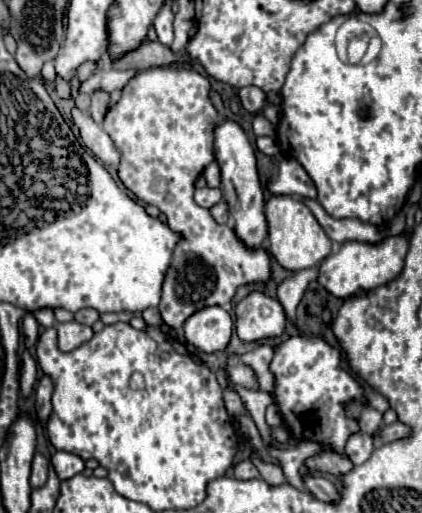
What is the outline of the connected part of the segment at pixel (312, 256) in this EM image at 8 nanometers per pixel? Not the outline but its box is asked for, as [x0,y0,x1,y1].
[266,195,332,271]

